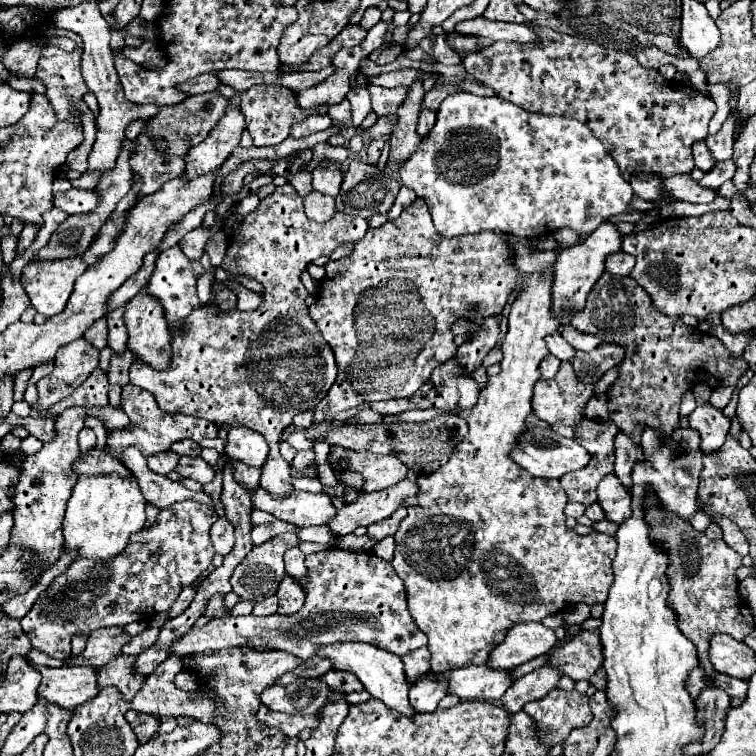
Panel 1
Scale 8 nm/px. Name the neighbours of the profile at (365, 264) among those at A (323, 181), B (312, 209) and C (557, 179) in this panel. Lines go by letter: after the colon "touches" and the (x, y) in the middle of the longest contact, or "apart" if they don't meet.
A: apart
B: apart
C: touches (448, 236)

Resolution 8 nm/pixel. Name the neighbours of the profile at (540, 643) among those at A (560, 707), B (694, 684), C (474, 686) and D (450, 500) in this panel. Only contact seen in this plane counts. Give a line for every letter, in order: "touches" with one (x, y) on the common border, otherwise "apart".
A: apart
B: apart
C: touches (495, 667)
D: touches (506, 634)

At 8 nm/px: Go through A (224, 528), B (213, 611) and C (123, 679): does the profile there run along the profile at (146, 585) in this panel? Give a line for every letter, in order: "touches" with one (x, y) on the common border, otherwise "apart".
A: touches (210, 538)
B: apart
C: apart

